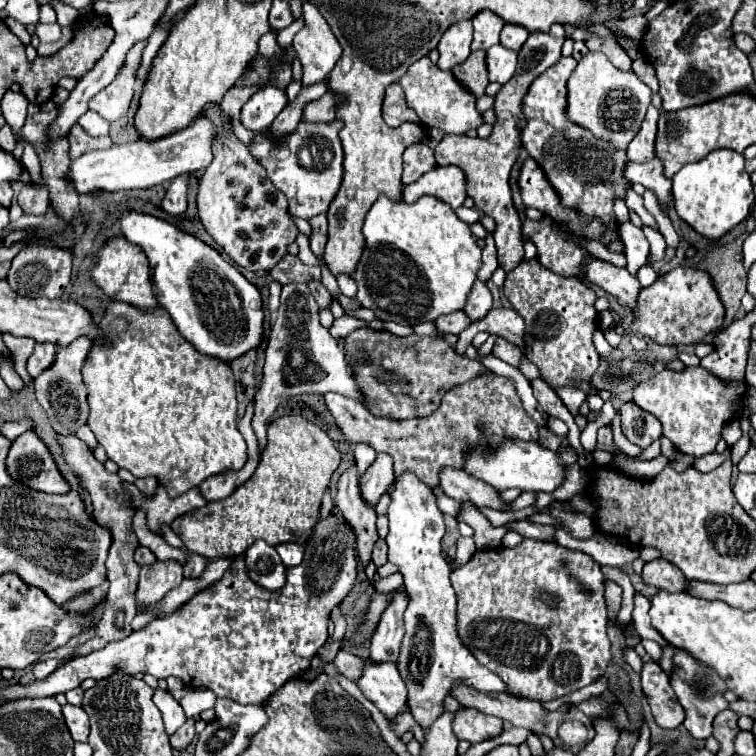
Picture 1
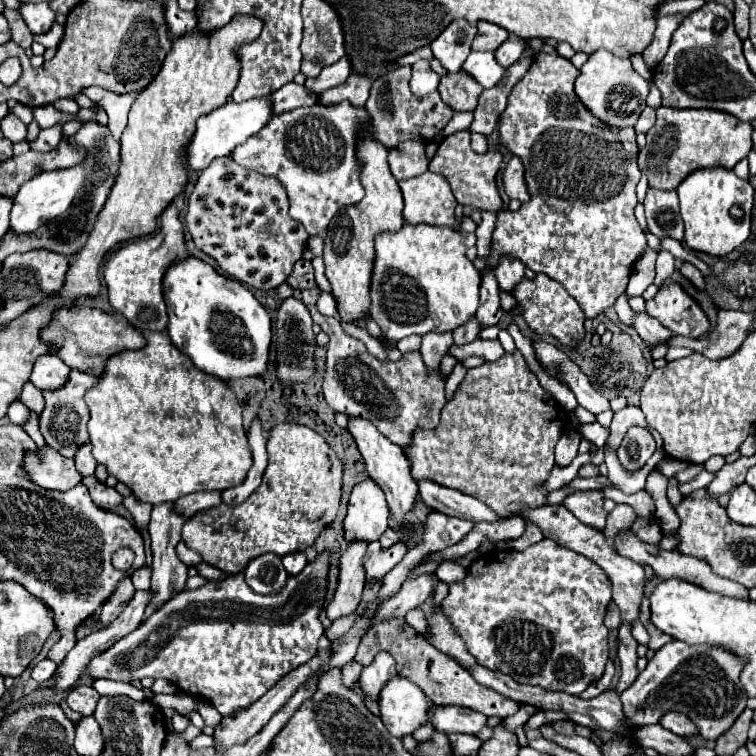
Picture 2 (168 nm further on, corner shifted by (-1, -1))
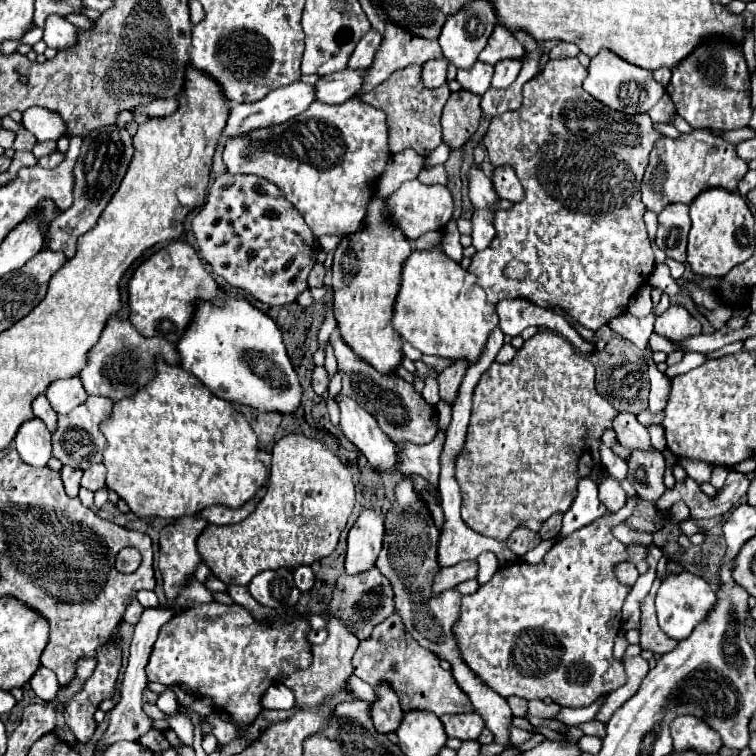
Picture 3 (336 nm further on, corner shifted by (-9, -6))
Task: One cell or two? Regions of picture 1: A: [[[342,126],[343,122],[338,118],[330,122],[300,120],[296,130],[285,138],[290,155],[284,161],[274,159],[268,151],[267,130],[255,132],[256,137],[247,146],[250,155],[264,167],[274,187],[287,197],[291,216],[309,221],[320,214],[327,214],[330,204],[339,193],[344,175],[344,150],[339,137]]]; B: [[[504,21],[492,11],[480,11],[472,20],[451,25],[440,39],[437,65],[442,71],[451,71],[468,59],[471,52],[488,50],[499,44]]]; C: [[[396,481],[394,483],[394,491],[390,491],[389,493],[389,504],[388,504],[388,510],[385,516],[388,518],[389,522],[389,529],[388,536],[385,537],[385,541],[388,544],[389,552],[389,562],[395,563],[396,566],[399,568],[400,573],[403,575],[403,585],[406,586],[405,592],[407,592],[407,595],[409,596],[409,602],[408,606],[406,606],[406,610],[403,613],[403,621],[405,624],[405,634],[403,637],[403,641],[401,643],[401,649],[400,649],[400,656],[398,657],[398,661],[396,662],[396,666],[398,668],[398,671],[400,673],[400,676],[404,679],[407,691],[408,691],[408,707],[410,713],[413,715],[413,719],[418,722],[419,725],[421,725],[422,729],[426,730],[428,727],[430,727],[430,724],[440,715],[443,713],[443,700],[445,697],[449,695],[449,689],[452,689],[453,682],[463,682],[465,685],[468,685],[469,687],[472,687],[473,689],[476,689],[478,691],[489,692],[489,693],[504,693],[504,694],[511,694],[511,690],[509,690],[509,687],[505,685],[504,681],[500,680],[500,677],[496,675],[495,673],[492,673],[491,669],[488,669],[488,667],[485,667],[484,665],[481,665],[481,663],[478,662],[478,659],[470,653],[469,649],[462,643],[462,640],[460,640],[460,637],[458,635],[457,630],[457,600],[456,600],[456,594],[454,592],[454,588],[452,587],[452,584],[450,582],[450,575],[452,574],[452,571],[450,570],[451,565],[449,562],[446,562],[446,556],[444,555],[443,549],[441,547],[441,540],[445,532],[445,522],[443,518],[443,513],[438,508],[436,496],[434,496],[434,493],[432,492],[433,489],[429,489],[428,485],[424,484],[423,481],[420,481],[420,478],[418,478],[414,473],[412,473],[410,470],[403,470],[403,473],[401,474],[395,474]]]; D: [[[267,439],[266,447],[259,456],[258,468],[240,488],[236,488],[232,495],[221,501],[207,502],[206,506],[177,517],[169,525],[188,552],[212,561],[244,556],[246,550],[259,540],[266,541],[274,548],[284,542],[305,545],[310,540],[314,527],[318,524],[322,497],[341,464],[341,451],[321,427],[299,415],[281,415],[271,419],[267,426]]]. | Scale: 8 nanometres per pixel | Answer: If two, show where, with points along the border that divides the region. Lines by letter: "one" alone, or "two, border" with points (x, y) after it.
A: one
B: two, border (471, 20), (472, 36), (471, 51)
C: one
D: one

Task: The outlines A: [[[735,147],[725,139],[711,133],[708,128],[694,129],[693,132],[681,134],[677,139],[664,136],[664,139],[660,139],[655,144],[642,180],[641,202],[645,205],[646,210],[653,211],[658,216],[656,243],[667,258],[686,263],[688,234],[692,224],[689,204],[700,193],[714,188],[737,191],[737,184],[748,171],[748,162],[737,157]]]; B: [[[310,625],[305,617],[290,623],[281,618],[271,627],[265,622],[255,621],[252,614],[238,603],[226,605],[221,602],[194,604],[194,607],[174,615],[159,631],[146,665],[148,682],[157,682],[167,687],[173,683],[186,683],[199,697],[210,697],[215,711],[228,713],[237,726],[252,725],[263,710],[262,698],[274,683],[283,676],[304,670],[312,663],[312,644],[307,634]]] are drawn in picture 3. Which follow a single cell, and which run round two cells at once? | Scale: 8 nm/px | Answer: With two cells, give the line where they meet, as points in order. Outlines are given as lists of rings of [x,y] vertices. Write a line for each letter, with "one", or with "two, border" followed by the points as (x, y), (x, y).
A: two, border (688, 205), (682, 202), (672, 202), (657, 215)
B: one

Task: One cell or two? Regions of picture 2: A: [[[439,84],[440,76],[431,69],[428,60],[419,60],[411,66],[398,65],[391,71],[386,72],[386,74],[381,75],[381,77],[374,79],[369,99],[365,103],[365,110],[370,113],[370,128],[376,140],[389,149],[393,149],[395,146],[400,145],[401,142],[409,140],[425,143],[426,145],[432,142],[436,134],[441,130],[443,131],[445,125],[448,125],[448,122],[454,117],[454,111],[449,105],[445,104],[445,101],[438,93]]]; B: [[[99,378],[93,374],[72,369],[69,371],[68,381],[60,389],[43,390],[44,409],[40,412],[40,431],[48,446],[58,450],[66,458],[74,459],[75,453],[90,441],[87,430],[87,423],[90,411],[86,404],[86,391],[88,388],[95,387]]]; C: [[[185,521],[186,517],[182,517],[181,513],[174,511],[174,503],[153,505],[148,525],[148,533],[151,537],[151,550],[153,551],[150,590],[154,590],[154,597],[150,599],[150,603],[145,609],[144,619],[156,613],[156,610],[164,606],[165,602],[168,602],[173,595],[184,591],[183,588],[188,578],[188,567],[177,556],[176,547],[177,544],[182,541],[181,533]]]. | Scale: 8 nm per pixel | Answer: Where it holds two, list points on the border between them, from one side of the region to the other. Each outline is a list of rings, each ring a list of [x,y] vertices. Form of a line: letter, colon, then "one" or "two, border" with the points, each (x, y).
A: two, border (411, 66), (411, 75), (408, 81), (410, 91), (419, 98), (428, 93), (437, 92)
B: one
C: one

